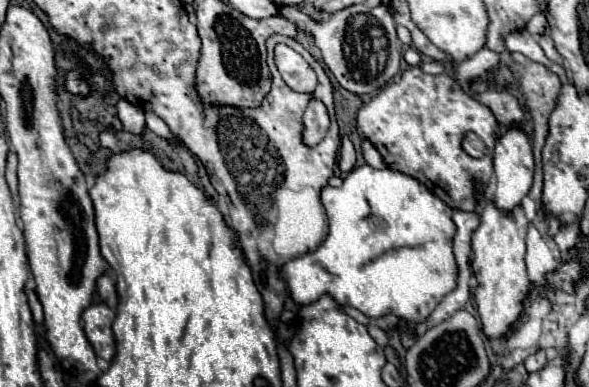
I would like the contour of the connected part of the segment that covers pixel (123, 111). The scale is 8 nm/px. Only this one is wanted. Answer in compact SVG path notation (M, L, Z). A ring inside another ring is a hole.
M120 99L120 103L118 103L118 117L120 117L124 129L128 129L132 133L140 133L144 127L144 111L138 109L136 105L128 103L126 99Z

